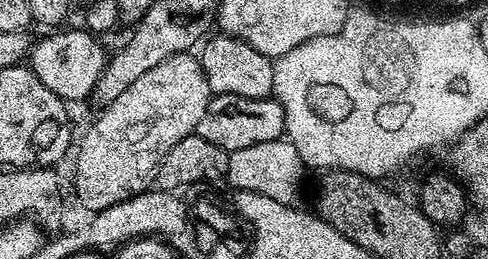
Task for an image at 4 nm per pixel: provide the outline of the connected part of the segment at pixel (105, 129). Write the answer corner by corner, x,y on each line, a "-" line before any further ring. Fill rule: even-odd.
192,52
170,56
162,60
162,64
150,68
150,72
139,76
122,96
99,111
100,115
93,120
92,127
84,134
84,139
81,142
79,139
78,149
75,151
76,162
74,161
78,200
82,200
88,210
95,212
144,193
156,182
156,174
166,152
170,152
170,148
174,148
178,140
196,133
198,120
202,120
202,115
206,113
208,103
213,97
199,57

